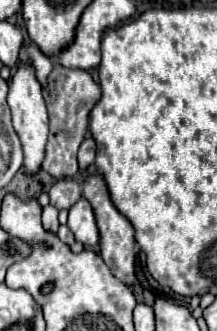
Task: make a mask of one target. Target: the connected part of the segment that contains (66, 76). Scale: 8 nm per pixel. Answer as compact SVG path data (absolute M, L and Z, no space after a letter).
M54 63L54 69L48 75L48 83L44 87L44 99L48 105L50 135L48 135L46 159L42 163L42 169L56 179L66 179L78 173L76 153L88 133L88 115L96 105L96 101L100 99L100 87L92 81L90 73L80 69L66 69Z

